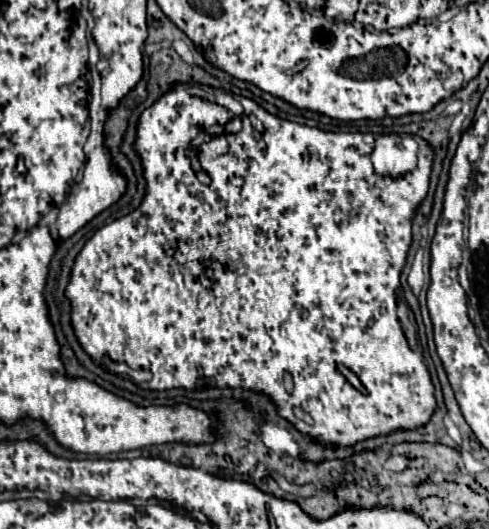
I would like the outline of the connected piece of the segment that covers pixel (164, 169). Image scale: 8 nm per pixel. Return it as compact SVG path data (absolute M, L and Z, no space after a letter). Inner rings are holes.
M178 85L176 89L172 89L170 93L166 93L164 97L160 97L152 107L148 107L148 109L140 115L138 139L136 139L136 145L134 145L134 147L136 147L138 155L142 157L142 165L144 165L146 197L144 197L142 205L140 205L134 213L130 213L130 215L122 217L122 219L116 219L114 223L110 223L110 225L98 229L98 231L94 233L94 237L84 245L84 249L80 251L80 255L78 255L76 261L74 261L72 275L70 275L70 283L68 283L68 287L66 287L66 295L68 295L68 299L72 301L72 327L74 327L74 333L76 333L78 341L82 343L82 347L86 349L86 353L88 353L92 359L96 359L96 361L100 361L100 357L102 357L104 353L108 353L114 361L124 361L124 363L128 363L132 369L140 369L140 367L142 367L142 369L150 369L150 371L152 371L152 377L156 377L156 391L174 389L174 387L186 387L186 383L196 383L196 381L200 381L200 379L206 379L208 383L230 383L230 387L248 387L248 389L264 391L266 395L270 395L270 397L274 399L274 403L278 405L278 413L280 413L284 419L292 421L294 427L300 429L302 433L316 435L318 441L328 443L328 445L346 447L346 445L352 445L352 443L362 441L362 439L368 439L368 437L386 435L386 433L390 433L390 431L394 431L394 429L416 429L416 427L424 425L424 423L430 419L430 415L434 413L434 409L436 409L436 399L434 399L434 387L432 387L432 381L430 381L430 373L428 373L428 369L426 369L426 365L424 365L422 353L414 353L414 351L408 347L408 341L406 341L404 333L402 333L402 327L392 327L392 325L400 325L400 323L398 323L398 317L396 317L396 303L398 303L396 291L398 291L398 287L400 287L400 281L398 281L398 279L400 279L400 271L402 271L402 267L404 267L404 263L406 263L406 253L408 253L408 247L410 247L410 241L412 241L412 217L414 217L416 207L418 207L418 205L422 203L422 199L426 197L426 193L428 193L428 183L430 183L430 165L432 165L434 153L432 153L432 149L428 147L428 143L426 143L424 139L418 139L420 151L418 155L418 167L416 167L414 171L404 173L404 175L398 175L396 179L390 177L390 175L380 177L380 175L376 175L376 171L372 169L372 161L370 161L370 153L374 151L374 145L376 145L376 139L374 139L372 133L328 133L328 131L320 131L320 129L316 129L316 127L308 127L308 125L300 125L300 123L292 123L292 121L284 121L284 119L276 119L276 117L272 117L272 121L266 123L266 133L256 133L256 131L250 127L250 123L246 123L244 129L242 129L241 118L236 115L232 119L232 113L230 113L228 109L220 107L216 101L202 99L202 97L198 97L196 93L194 93L194 95L192 95L192 93L194 93L194 91L188 89L186 85ZM223 133L236 133L236 135L220 135L220 137L216 137L216 139L208 139L208 141L202 145L202 149L200 149L200 161L202 161L202 167L204 167L204 171L206 171L204 172L200 167L197 150L208 135L215 137ZM346 379L361 393L366 394L366 407L358 407L358 411L354 411L354 419L346 419L346 415L342 415L342 419L338 419L338 411L346 411L346 407L350 407L350 403L354 403L354 399L358 399L358 391L354 391L354 387L352 387ZM300 409L306 411L306 413L312 417L312 423L306 423L306 421L302 421L302 419L298 419L298 417L294 415L294 413L300 413Z

